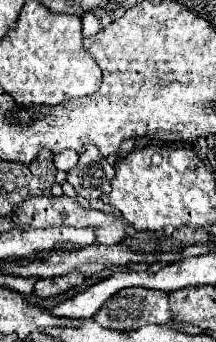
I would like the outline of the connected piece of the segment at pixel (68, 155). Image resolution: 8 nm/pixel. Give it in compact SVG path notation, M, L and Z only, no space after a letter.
M64 149L54 155L54 165L58 171L70 171L70 167L74 167L76 161L78 161L78 153L70 149Z

